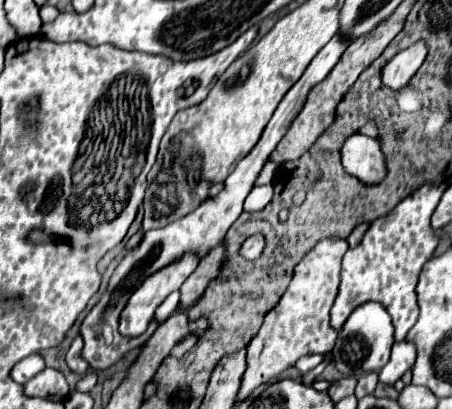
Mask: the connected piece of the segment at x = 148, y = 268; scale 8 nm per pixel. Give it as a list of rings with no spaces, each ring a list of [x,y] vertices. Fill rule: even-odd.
[[[337,33],[323,51],[319,51],[319,55],[315,55],[315,59],[309,63],[309,67],[305,69],[305,73],[301,75],[301,79],[289,89],[289,93],[283,97],[283,101],[279,103],[279,107],[275,109],[271,121],[267,123],[259,143],[253,147],[253,151],[235,167],[235,171],[225,179],[225,187],[223,191],[213,197],[213,199],[207,199],[205,203],[201,203],[195,211],[191,211],[189,215],[165,225],[165,227],[159,227],[159,229],[151,229],[145,233],[143,241],[133,247],[125,259],[121,261],[121,265],[115,269],[111,281],[109,281],[109,287],[105,291],[105,295],[101,297],[101,301],[89,311],[89,315],[83,319],[83,325],[81,325],[81,337],[85,341],[85,347],[83,347],[83,357],[91,363],[91,369],[107,369],[111,365],[115,365],[127,351],[135,349],[135,347],[141,347],[145,343],[145,335],[141,337],[123,337],[119,331],[117,331],[117,325],[119,325],[119,315],[123,311],[123,307],[127,305],[131,293],[143,283],[145,277],[153,275],[155,271],[159,271],[161,267],[165,267],[167,263],[171,263],[177,255],[183,255],[185,251],[197,251],[197,255],[205,255],[205,251],[209,251],[209,247],[215,247],[217,243],[221,243],[221,239],[225,237],[227,229],[235,223],[237,215],[241,215],[243,211],[243,201],[245,197],[249,195],[249,191],[253,189],[255,185],[255,179],[261,171],[261,167],[267,163],[271,151],[277,147],[277,143],[281,141],[281,137],[287,133],[287,129],[291,127],[291,123],[295,121],[295,117],[299,115],[299,111],[303,109],[305,101],[307,101],[307,95],[311,91],[311,87],[315,87],[317,83],[321,83],[329,73],[331,69],[337,65],[337,61],[341,59],[341,55],[347,51],[347,47],[351,45],[351,41]]]

